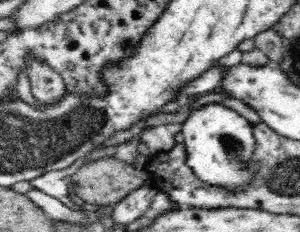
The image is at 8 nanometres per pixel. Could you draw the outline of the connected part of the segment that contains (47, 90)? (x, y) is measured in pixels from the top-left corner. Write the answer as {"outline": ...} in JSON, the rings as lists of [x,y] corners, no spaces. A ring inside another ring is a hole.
{"outline":[[[27,62],[30,91],[40,106],[55,106],[65,98],[66,86],[62,76],[53,72],[46,64]]]}

